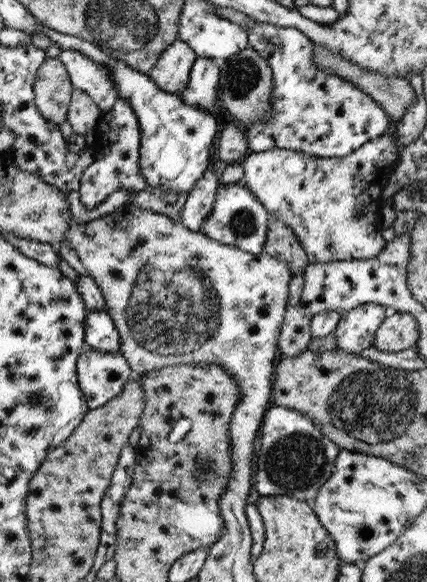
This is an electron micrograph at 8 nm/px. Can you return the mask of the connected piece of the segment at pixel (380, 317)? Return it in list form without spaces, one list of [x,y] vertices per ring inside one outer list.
[[[366,303],[343,314],[334,331],[337,347],[356,355],[372,347],[376,332],[389,312],[382,305]]]

